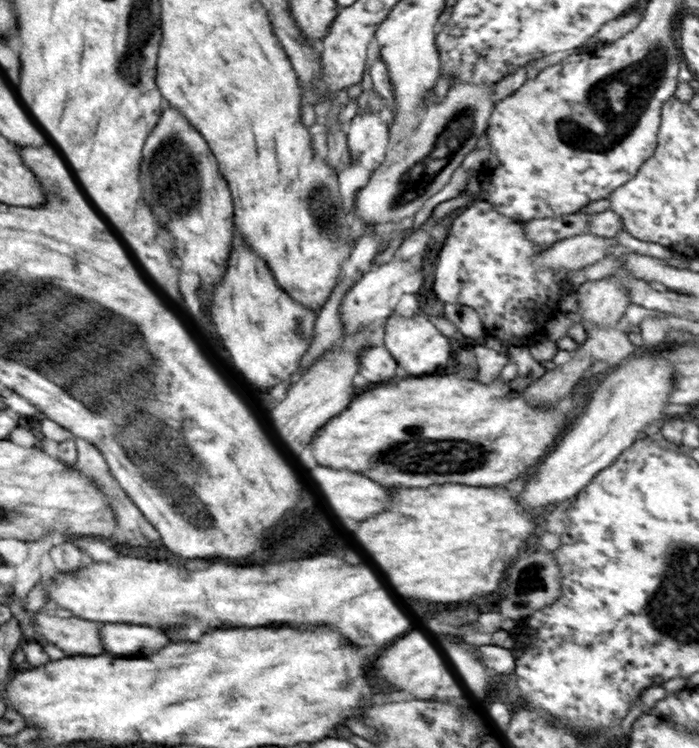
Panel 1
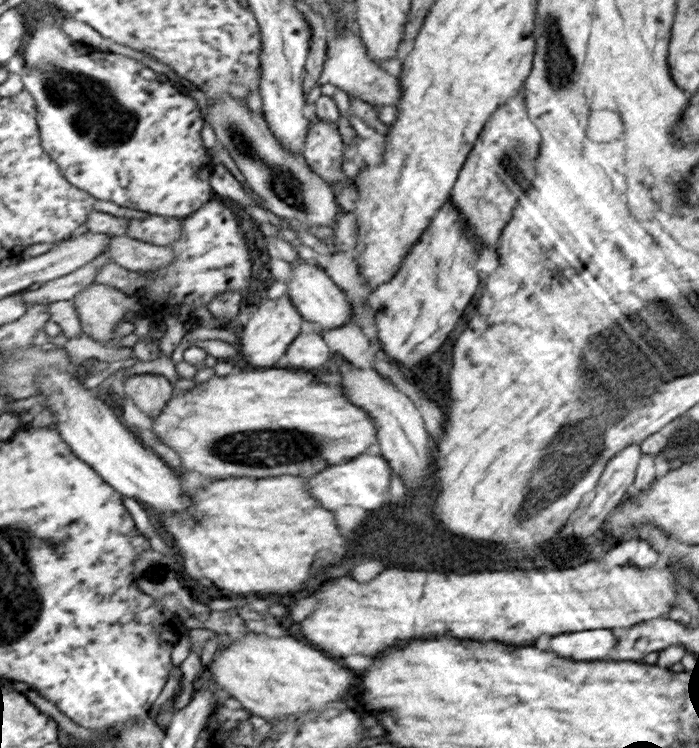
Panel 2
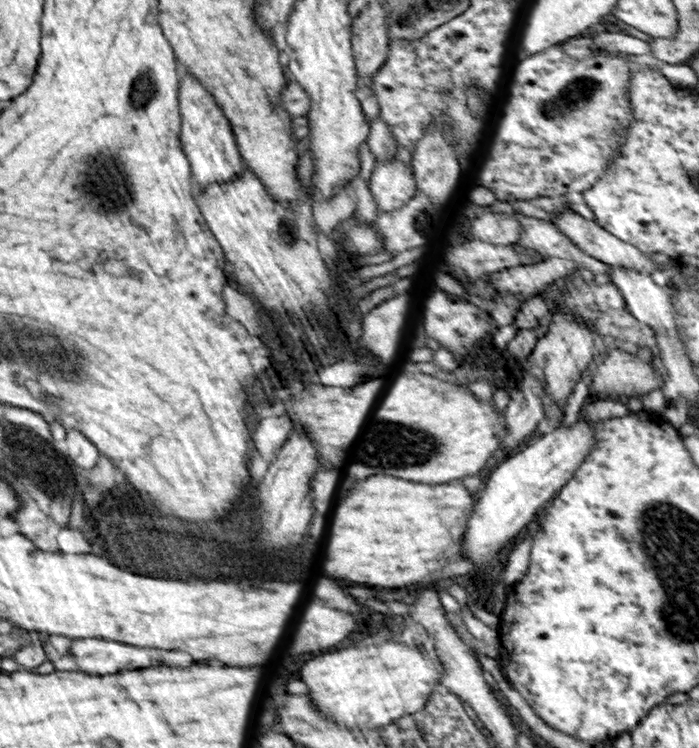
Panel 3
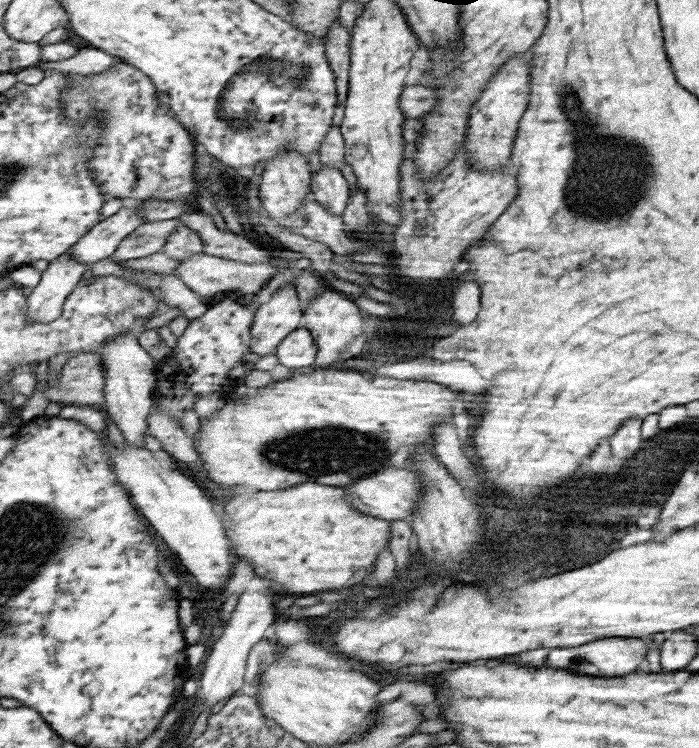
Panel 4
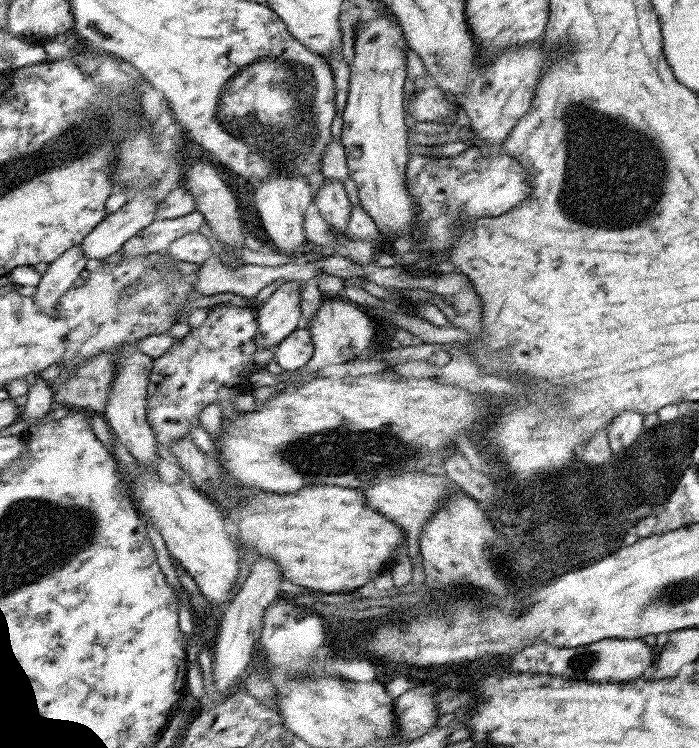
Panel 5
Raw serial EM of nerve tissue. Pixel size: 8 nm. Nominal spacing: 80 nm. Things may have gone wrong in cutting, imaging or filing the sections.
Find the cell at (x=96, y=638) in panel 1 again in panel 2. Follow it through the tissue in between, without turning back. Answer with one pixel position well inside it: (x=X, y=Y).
(x=657, y=634)

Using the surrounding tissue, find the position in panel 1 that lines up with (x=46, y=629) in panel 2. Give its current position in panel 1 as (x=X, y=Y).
(x=642, y=637)

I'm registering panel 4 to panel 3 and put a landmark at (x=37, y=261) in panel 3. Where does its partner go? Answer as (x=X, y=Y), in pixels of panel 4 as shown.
(x=665, y=260)

